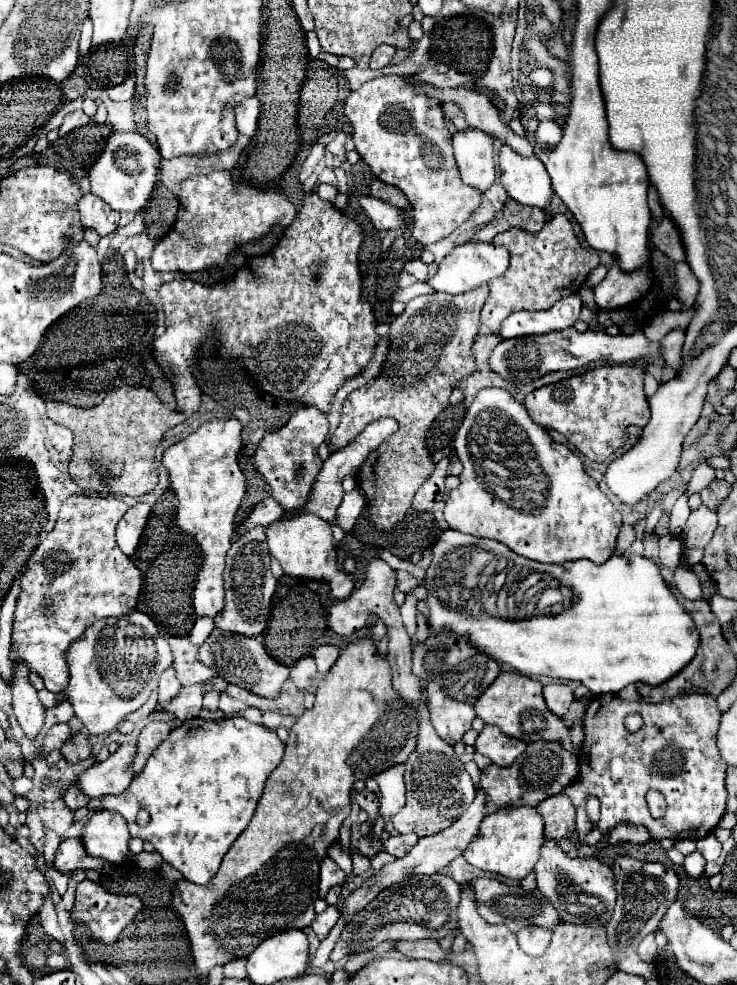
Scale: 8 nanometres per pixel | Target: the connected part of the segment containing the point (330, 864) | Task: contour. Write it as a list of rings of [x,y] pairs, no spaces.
[[[324,858],[320,866],[320,890],[318,890],[320,898],[324,898],[332,886],[344,884],[344,880],[346,880],[346,874],[338,868],[338,864],[330,858]]]

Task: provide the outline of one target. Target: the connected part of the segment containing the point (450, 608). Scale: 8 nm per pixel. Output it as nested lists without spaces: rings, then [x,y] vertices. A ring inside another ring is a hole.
[[[480,540],[480,546],[494,550],[494,554],[506,554],[506,558],[518,562],[518,568],[528,568],[530,572],[548,574],[558,580],[560,588],[566,590],[566,594],[570,592],[568,608],[556,616],[540,614],[538,618],[526,618],[526,622],[502,622],[502,618],[490,618],[486,612],[478,612],[478,618],[470,618],[470,612],[464,610],[466,600],[474,598],[480,584],[472,580],[474,572],[450,572],[450,550],[442,550],[433,554],[432,566],[424,580],[430,592],[426,598],[430,626],[436,632],[452,630],[456,634],[470,634],[470,642],[478,646],[478,650],[498,662],[510,664],[526,676],[576,680],[596,696],[616,694],[634,682],[646,682],[650,686],[666,682],[666,678],[678,674],[678,670],[688,666],[690,658],[694,658],[698,628],[668,590],[658,564],[650,558],[614,554],[604,564],[576,560],[556,566],[526,560],[496,540]],[[452,576],[460,580],[462,586],[452,586]]]

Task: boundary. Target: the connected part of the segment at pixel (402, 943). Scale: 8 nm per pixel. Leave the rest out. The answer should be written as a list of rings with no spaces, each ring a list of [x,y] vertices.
[[[398,940],[398,942],[392,942],[394,944],[394,950],[402,952],[404,956],[408,958],[424,958],[424,960],[432,960],[432,962],[444,962],[446,956],[450,952],[444,952],[436,940],[414,940],[414,942],[408,942],[408,940]]]

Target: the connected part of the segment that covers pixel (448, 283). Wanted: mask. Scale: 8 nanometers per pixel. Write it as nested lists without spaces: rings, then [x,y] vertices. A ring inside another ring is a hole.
[[[466,242],[456,246],[440,264],[438,272],[428,280],[428,284],[436,292],[448,292],[448,294],[462,294],[466,290],[472,290],[480,284],[490,282],[492,278],[502,276],[508,270],[510,264],[510,252],[506,246],[494,244],[494,242]]]

